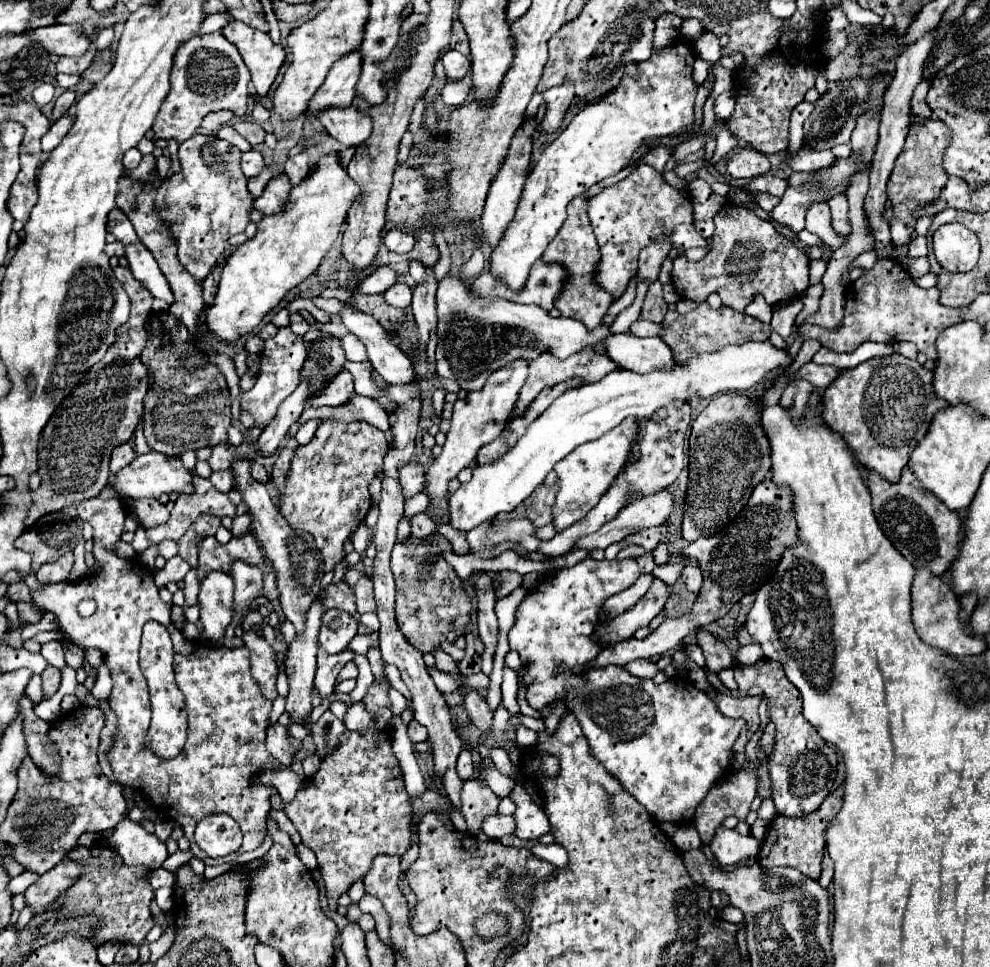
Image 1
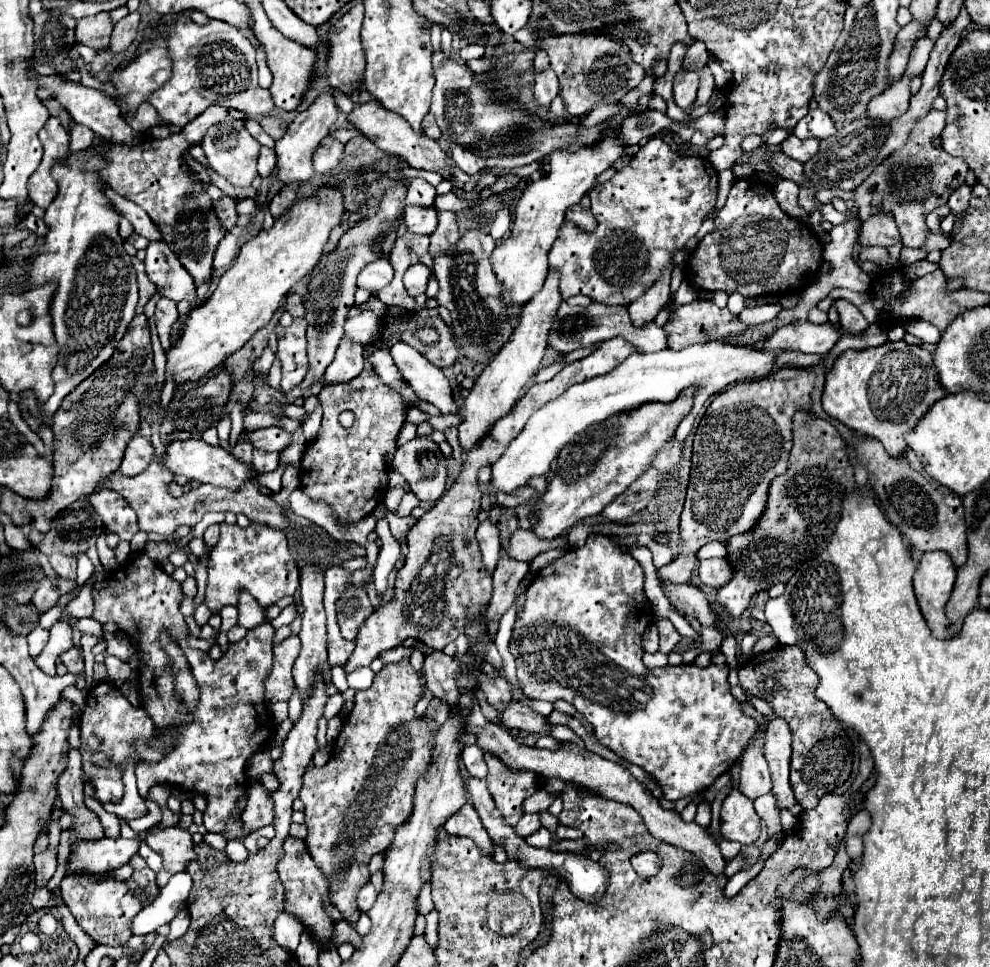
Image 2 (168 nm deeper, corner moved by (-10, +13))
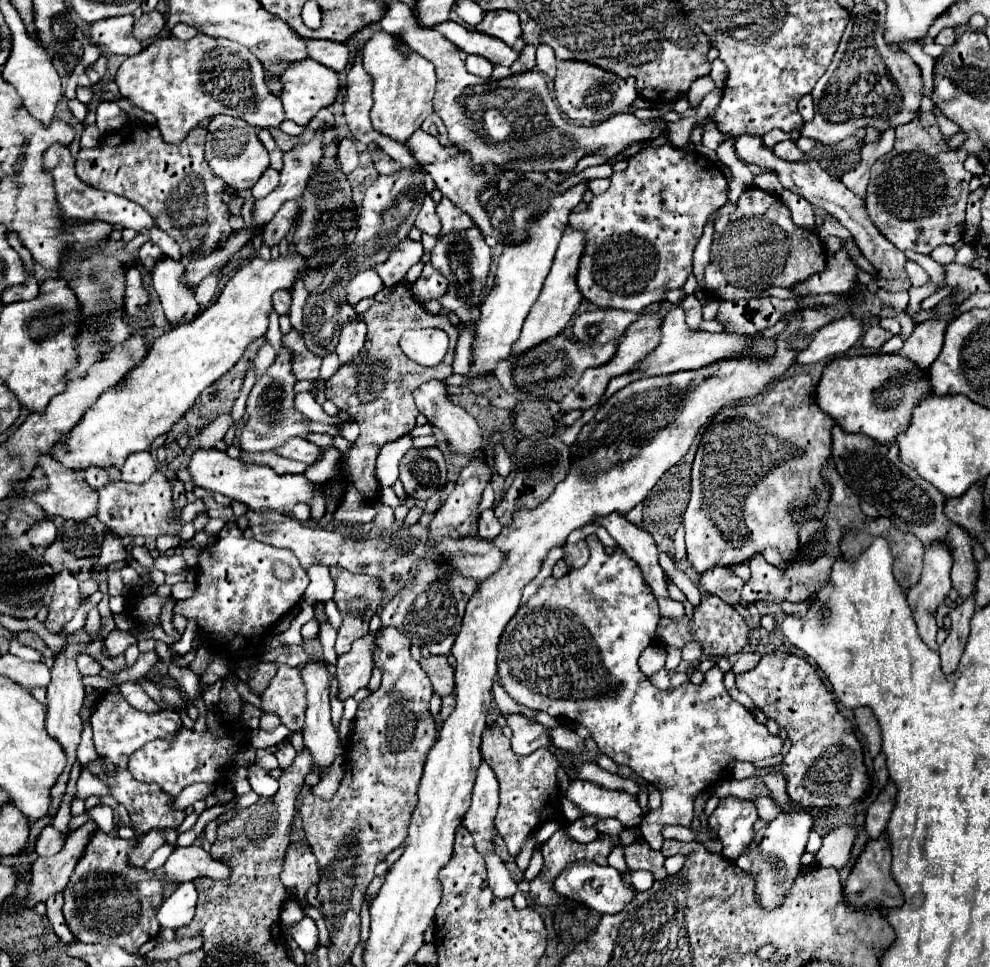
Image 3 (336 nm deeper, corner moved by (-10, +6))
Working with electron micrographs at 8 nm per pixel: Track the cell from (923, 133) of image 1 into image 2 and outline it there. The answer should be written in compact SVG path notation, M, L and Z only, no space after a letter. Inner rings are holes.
M932 109L922 121L912 129L906 145L892 153L862 185L854 189L854 203L858 207L858 217L864 223L874 209L890 211L896 219L904 247L920 247L926 239L928 227L924 223L926 215L940 205L946 205L950 193L958 189L968 173L968 165L960 157L948 155L944 149L936 147L932 141L940 137L946 125L946 109Z

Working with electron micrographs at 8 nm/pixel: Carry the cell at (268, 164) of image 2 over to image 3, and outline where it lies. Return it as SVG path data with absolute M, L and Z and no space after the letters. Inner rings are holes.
M268 168L268 170L262 174L262 178L256 182L256 186L252 188L252 196L254 196L256 200L268 196L268 194L278 186L278 182L280 182L278 172L276 172L274 168Z

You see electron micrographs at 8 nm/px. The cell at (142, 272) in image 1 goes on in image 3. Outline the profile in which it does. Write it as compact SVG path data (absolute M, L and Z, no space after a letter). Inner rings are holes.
M162 258L152 272L154 290L160 296L166 320L170 324L186 324L194 320L200 306L194 300L194 294L180 282L184 274L184 264L172 258Z

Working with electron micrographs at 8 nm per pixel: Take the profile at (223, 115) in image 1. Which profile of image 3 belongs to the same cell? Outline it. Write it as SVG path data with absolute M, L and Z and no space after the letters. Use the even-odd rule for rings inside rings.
M132 120L126 124L126 128L122 128L122 132L106 134L104 140L96 148L82 148L76 158L76 174L84 184L88 184L96 190L124 196L124 198L140 204L142 208L146 208L154 216L158 228L168 232L180 244L182 258L186 262L194 260L194 258L202 258L202 256L208 256L210 252L214 252L218 242L226 240L232 232L230 222L228 222L230 208L224 202L224 192L226 192L228 184L222 178L218 178L216 174L212 174L212 170L204 158L206 134L208 134L208 130L194 128L190 132L190 136L186 136L180 144L168 144L162 140L162 136L154 124Z

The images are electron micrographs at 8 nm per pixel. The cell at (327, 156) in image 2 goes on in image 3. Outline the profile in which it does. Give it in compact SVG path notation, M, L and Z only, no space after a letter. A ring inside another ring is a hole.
M344 138L338 146L338 164L342 166L344 174L350 174L358 166L358 150L350 138Z

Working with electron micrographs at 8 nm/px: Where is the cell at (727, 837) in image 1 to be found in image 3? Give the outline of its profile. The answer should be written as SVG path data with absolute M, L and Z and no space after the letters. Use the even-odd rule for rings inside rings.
M722 798L718 808L708 818L708 824L718 832L718 840L724 844L722 856L726 860L736 860L752 842L752 826L758 820L754 802L738 798Z

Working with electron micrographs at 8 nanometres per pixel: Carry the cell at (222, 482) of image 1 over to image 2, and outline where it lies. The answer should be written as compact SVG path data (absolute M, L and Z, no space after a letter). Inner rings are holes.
M246 439L238 441L236 447L232 449L232 453L234 453L234 457L238 457L238 461L246 461L246 465L252 465L252 445Z

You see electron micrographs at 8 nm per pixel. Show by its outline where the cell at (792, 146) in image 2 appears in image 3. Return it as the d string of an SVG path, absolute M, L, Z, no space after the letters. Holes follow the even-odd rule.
M786 140L786 142L778 142L772 150L774 150L774 154L776 154L778 158L782 158L782 160L796 162L796 160L802 160L802 158L804 158L804 152L798 150L796 144L790 142L790 140Z

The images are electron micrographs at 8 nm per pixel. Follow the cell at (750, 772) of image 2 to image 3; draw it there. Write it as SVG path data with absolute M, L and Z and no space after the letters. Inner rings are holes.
M762 796L762 798L756 798L756 800L754 800L754 804L756 804L758 814L760 814L760 818L762 818L762 820L772 822L772 820L778 816L778 804L774 804L774 800L770 800L770 798Z

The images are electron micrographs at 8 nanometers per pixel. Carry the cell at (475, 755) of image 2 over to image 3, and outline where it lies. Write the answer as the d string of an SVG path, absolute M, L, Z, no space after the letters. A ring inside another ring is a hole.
M482 762L478 768L476 784L472 790L472 804L470 812L466 812L462 826L468 828L468 832L474 836L474 846L480 854L494 852L494 840L496 840L496 828L494 828L494 816L498 810L498 780L492 772L492 768Z

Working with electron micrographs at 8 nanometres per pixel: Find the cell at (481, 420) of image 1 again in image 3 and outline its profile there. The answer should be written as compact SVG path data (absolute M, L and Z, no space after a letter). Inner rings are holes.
M568 226L562 240L560 240L560 244L558 244L558 252L554 256L554 264L550 268L550 274L544 280L542 292L540 292L538 300L534 302L534 306L532 306L532 310L530 310L526 322L524 322L524 328L522 328L522 334L520 334L518 342L512 346L512 356L520 356L526 350L534 348L536 344L540 344L548 338L554 338L558 332L562 332L566 328L568 320L576 314L576 310L580 308L580 302L584 298L578 292L578 284L576 284L574 276L578 274L578 264L580 264L584 248L586 248L586 232Z

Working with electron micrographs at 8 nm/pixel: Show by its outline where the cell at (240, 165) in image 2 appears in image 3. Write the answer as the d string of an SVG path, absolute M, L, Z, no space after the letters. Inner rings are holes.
M218 114L210 120L206 136L206 162L216 176L220 176L228 186L236 190L252 188L260 180L262 172L270 166L268 150L258 140L258 130L244 120L226 114Z

